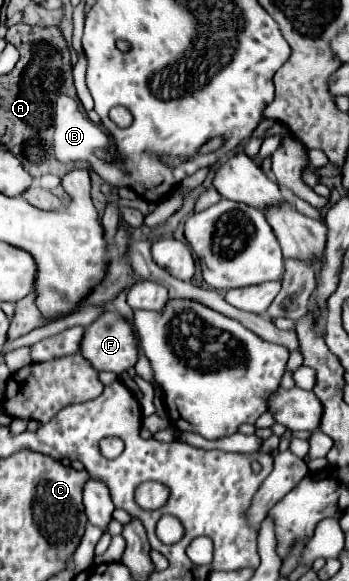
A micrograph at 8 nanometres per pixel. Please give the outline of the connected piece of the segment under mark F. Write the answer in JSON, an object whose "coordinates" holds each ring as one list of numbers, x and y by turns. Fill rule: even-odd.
{"coordinates":[[106,310,96,322,92,322,80,342,80,354,98,370,124,372,138,360,136,342,130,324,116,314]]}

